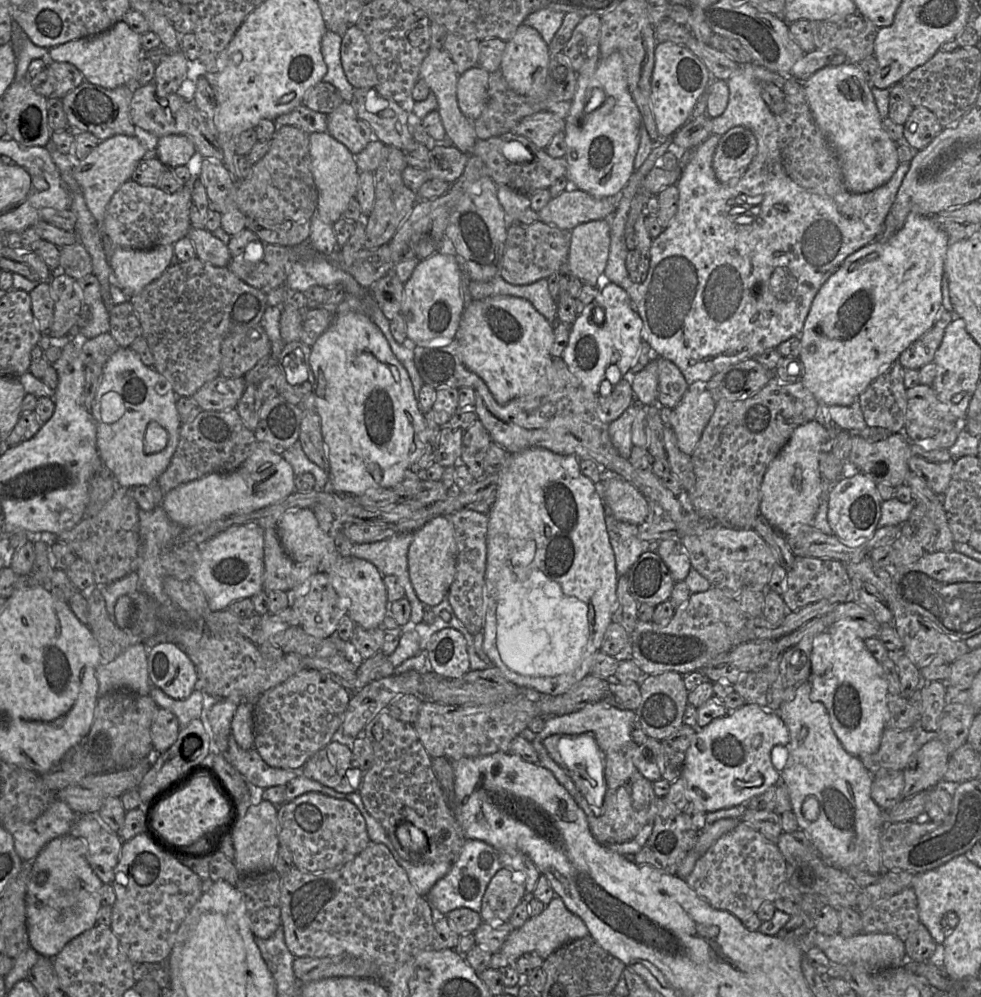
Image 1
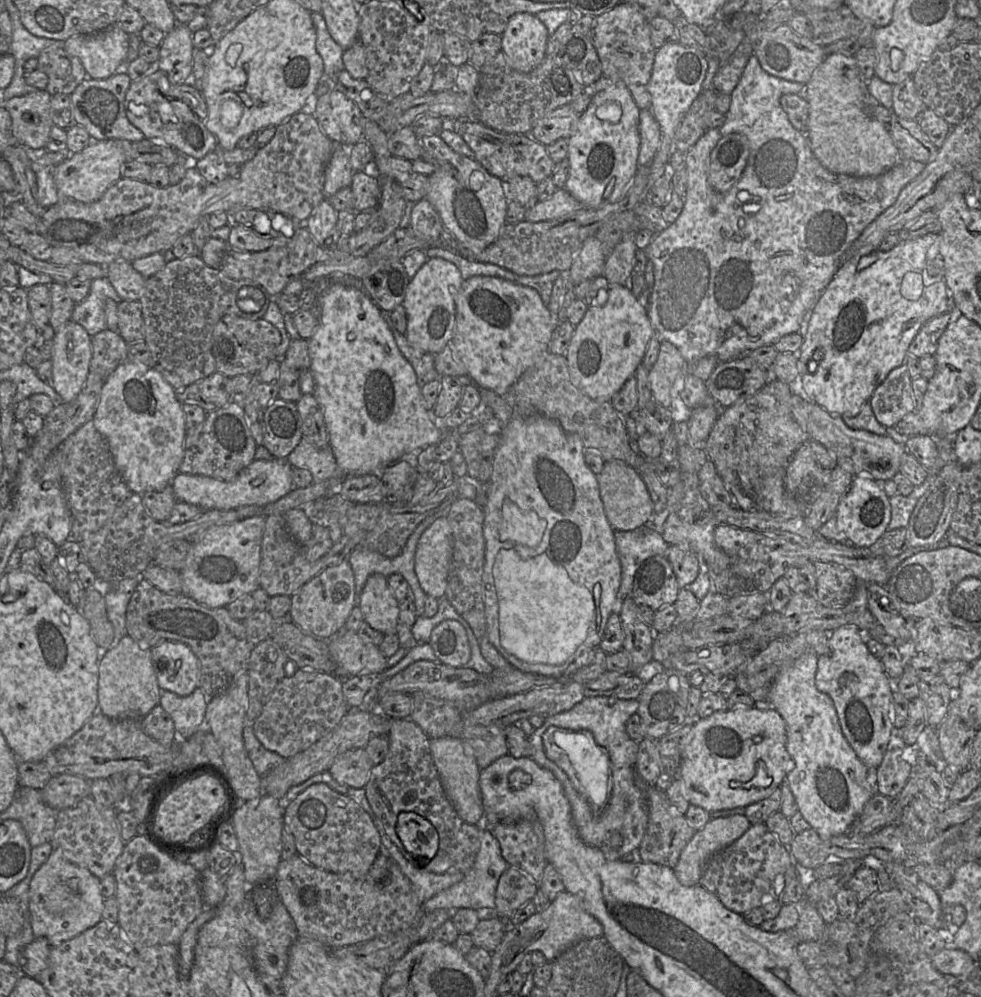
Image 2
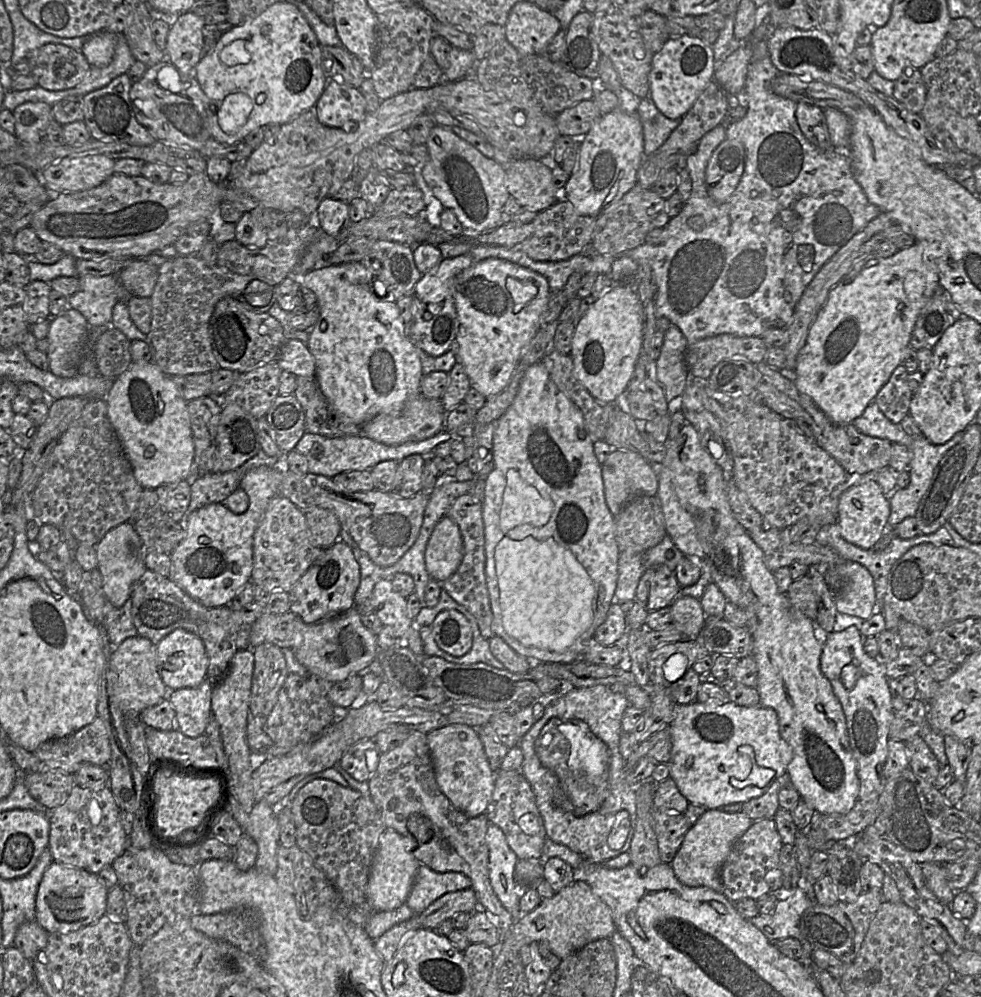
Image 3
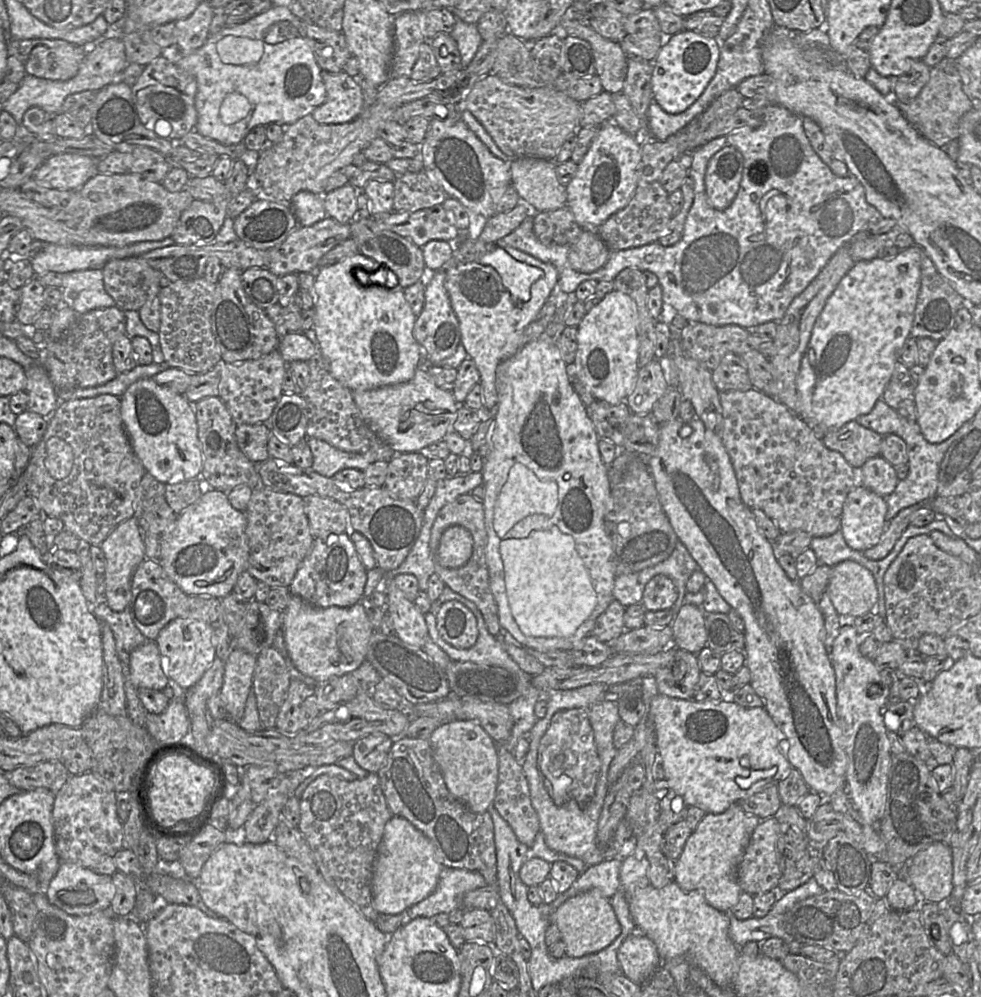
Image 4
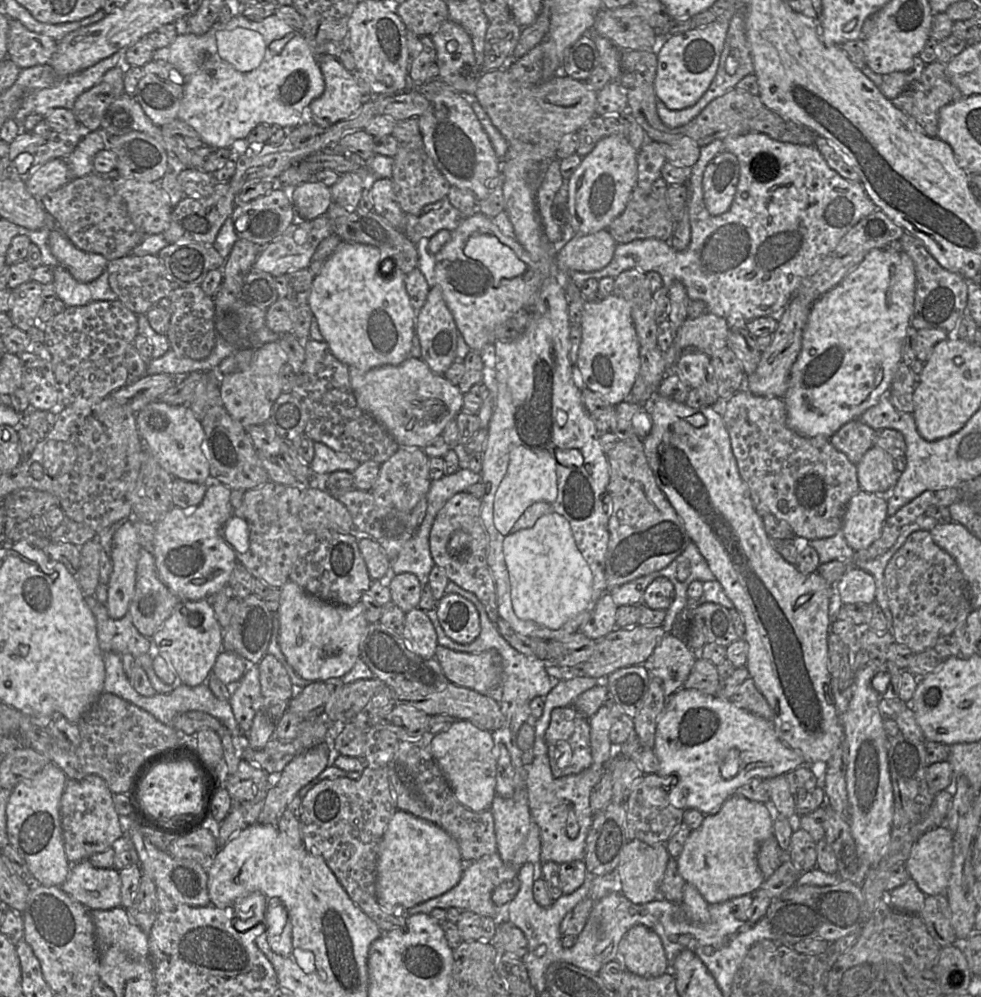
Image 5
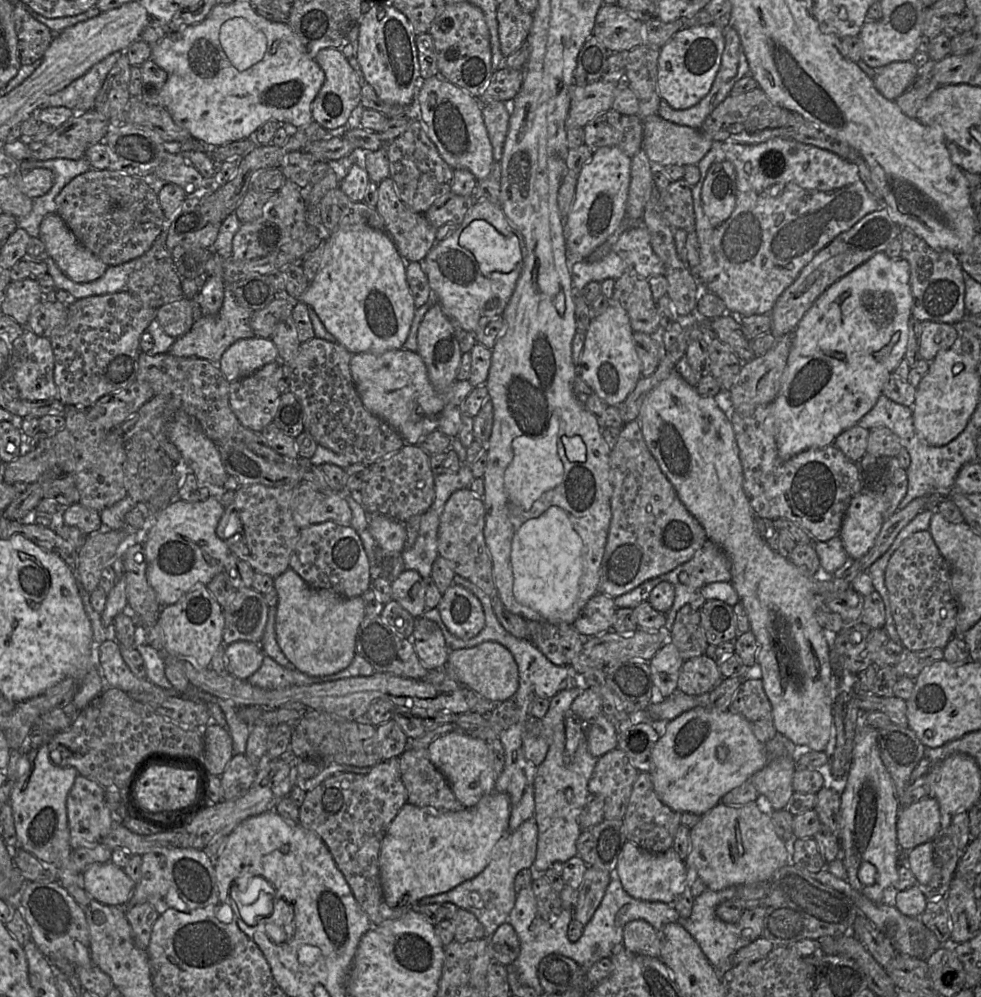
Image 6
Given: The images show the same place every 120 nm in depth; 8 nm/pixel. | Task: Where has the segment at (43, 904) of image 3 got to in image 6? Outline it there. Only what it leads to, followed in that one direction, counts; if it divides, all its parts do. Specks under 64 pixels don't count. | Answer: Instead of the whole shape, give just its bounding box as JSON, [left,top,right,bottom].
[81,861,136,906]

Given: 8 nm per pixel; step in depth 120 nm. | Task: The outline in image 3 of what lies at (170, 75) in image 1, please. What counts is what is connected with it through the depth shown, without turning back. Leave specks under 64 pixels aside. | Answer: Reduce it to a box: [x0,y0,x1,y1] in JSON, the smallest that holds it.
[163,11,204,77]

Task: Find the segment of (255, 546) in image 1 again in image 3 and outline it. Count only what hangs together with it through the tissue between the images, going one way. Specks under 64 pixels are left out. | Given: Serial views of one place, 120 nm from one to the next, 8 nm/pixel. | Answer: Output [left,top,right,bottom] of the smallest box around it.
[170,503,266,607]

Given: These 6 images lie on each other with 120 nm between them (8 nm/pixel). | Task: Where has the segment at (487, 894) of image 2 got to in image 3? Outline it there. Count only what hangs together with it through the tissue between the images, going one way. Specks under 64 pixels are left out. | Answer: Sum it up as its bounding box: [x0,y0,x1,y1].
[486,823,520,921]

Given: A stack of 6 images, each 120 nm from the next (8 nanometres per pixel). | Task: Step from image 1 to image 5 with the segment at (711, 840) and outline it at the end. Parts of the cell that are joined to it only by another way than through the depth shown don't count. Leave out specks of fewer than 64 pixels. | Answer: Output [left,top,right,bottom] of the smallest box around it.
[676,794,774,904]

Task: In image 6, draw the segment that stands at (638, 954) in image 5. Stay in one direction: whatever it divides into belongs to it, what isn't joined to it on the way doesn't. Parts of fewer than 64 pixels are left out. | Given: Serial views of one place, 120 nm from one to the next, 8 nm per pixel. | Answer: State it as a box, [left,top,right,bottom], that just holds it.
[623,920,662,957]

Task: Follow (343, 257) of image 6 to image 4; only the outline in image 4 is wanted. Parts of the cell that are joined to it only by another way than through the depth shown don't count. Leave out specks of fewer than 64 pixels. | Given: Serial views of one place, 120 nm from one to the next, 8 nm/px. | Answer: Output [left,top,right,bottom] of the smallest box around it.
[313,252,420,390]

